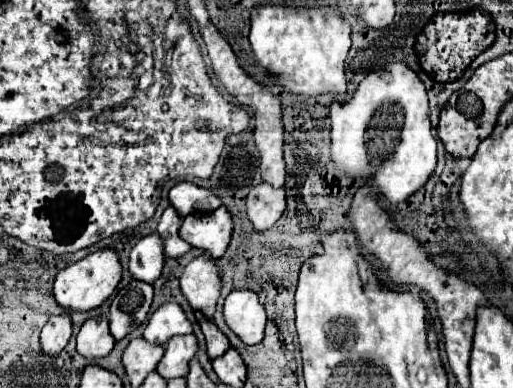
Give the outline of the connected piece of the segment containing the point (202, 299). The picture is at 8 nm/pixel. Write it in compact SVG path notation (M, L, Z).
M194 258L180 276L180 290L186 296L190 308L200 310L210 320L220 296L220 276L214 258Z

